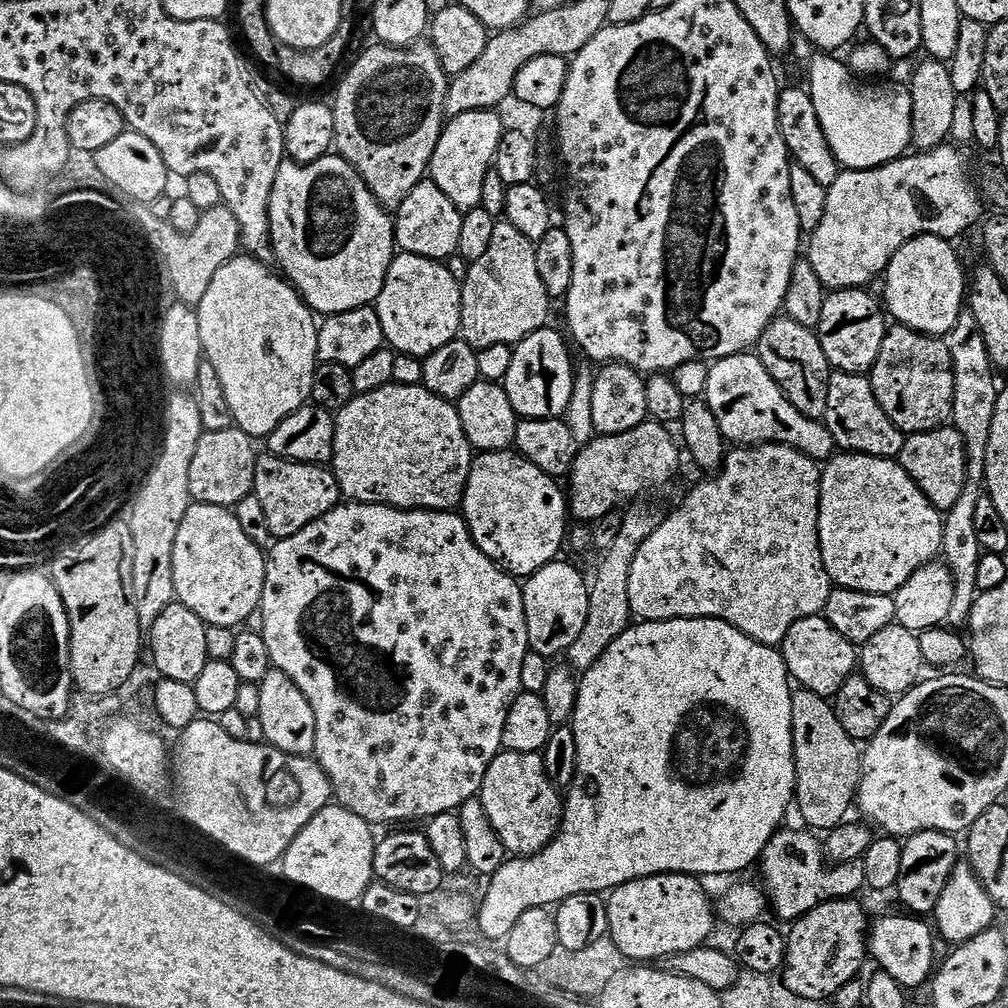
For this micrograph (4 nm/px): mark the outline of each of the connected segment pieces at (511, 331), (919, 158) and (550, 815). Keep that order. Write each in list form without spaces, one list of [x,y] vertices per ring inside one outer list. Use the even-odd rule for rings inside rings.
[[[496,222],[486,254],[477,261],[469,263],[466,278],[460,285],[460,305],[462,306],[460,336],[471,348],[477,350],[486,346],[521,344],[526,337],[549,323],[548,304],[550,305],[550,298],[546,294],[546,286],[542,286],[542,278],[538,275],[535,243],[528,240],[526,234],[514,230],[514,226],[506,222]]]
[[[942,144],[929,152],[913,151],[898,160],[892,160],[881,168],[867,168],[861,172],[841,171],[828,190],[826,214],[818,230],[810,234],[806,244],[806,258],[814,266],[814,274],[824,283],[825,289],[864,288],[876,277],[887,272],[894,254],[906,246],[915,236],[937,236],[943,240],[955,241],[967,228],[981,223],[980,204],[982,197],[974,172],[968,169],[965,149]]]
[[[501,751],[490,762],[490,770],[486,770],[486,778],[482,778],[478,799],[486,806],[486,815],[494,826],[494,834],[502,838],[502,846],[513,857],[523,858],[538,854],[551,842],[560,830],[560,820],[564,817],[564,802],[561,789],[546,774],[543,755],[518,754],[517,752]]]

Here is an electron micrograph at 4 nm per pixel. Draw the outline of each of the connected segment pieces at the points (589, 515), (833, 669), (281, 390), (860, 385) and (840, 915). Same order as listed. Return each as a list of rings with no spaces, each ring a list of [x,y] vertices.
[[[645,422],[617,436],[597,435],[583,445],[576,453],[566,480],[566,500],[571,515],[575,519],[577,516],[580,520],[595,522],[604,514],[640,498],[651,488],[666,487],[679,474],[680,452],[682,456],[677,437],[668,432],[671,431],[665,425]]]
[[[823,615],[802,618],[790,626],[782,645],[784,661],[788,667],[789,677],[803,691],[813,692],[825,698],[835,698],[845,682],[858,668],[858,648],[851,644]]]
[[[247,254],[237,255],[208,281],[206,298],[195,309],[204,347],[203,359],[209,360],[218,372],[235,427],[253,438],[268,437],[294,410],[309,403],[318,363],[317,317],[287,279],[276,277],[272,270]]]
[[[833,371],[826,394],[826,414],[822,422],[830,430],[837,449],[844,452],[895,460],[899,457],[906,439],[905,433],[900,432],[898,426],[890,422],[890,418],[886,418],[886,410],[878,406],[871,379],[855,372]]]
[[[856,898],[828,900],[795,921],[791,925],[792,933],[789,931],[786,936],[782,969],[782,983],[785,987],[802,998],[824,1002],[827,1001],[827,996],[828,999],[835,997],[836,992],[846,986],[846,982],[857,979],[861,975],[860,967],[864,964],[864,956],[866,960],[866,937],[870,932],[870,919],[864,911],[865,905]]]

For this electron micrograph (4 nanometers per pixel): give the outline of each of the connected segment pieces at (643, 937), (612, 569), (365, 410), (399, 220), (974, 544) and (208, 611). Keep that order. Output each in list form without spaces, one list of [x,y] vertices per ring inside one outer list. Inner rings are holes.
[[[670,872],[667,876],[647,876],[613,888],[606,903],[608,936],[615,951],[619,954],[621,952],[628,962],[664,962],[670,956],[705,947],[712,927],[718,924],[718,917],[714,911],[713,897],[708,897],[707,890],[700,884],[703,883],[695,876],[681,876],[679,872]]]
[[[640,502],[633,503],[624,513],[622,530],[618,538],[600,557],[600,565],[596,568],[596,581],[591,581],[588,589],[588,613],[586,626],[582,626],[582,634],[578,634],[578,642],[570,646],[566,653],[566,660],[577,673],[583,674],[606,654],[606,650],[633,623],[634,617],[630,610],[630,566],[634,566],[634,554],[642,550],[642,542],[658,530],[661,513],[651,512],[643,508]]]
[[[393,382],[382,386],[382,390],[374,390],[370,394],[362,394],[361,396],[353,396],[352,401],[342,411],[335,413],[335,417],[334,450],[332,451],[330,467],[332,473],[336,475],[336,481],[341,493],[349,501],[357,504],[385,504],[391,508],[407,508],[421,512],[450,512],[459,509],[463,505],[466,482],[470,478],[470,470],[474,459],[474,449],[466,438],[466,430],[462,430],[460,409],[453,401],[438,398],[430,389],[425,388],[423,384],[402,386]]]
[[[432,179],[420,180],[418,186],[414,186],[414,190],[410,190],[410,194],[406,194],[406,202],[402,202],[402,206],[395,209],[396,247],[400,252],[409,252],[418,254],[422,258],[447,262],[450,257],[458,253],[459,235],[462,231],[464,215],[465,213],[458,210],[458,206],[454,206],[454,202],[450,202],[450,198],[446,198],[446,194],[442,194],[442,190],[438,190],[438,186]]]
[[[961,311],[958,322],[946,337],[950,350],[950,362],[954,366],[954,406],[952,407],[951,427],[958,430],[964,439],[966,450],[966,486],[962,486],[962,494],[958,502],[948,512],[943,513],[944,529],[942,530],[942,562],[950,570],[954,578],[954,603],[943,625],[947,629],[958,630],[968,623],[968,615],[978,595],[978,562],[982,549],[978,542],[978,534],[974,530],[974,509],[978,507],[978,498],[985,495],[986,485],[986,446],[990,446],[990,426],[994,426],[994,406],[998,406],[998,398],[1002,391],[996,385],[997,369],[992,366],[990,350],[986,350],[986,342],[982,338],[982,330],[978,330],[978,322],[970,311]]]
[[[193,503],[178,526],[178,538],[174,538],[174,590],[176,600],[194,610],[207,625],[226,626],[236,630],[244,626],[247,618],[260,606],[262,590],[266,582],[266,556],[262,548],[246,536],[238,524],[235,511]]]

